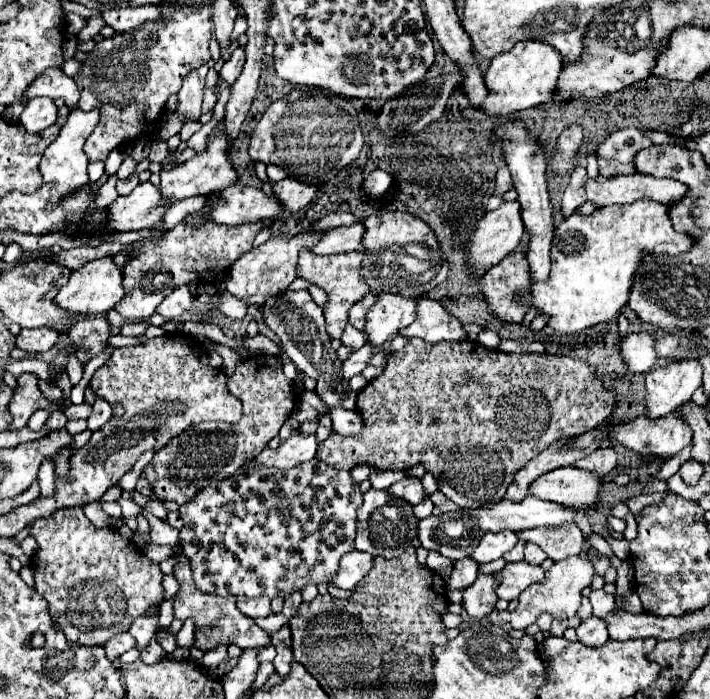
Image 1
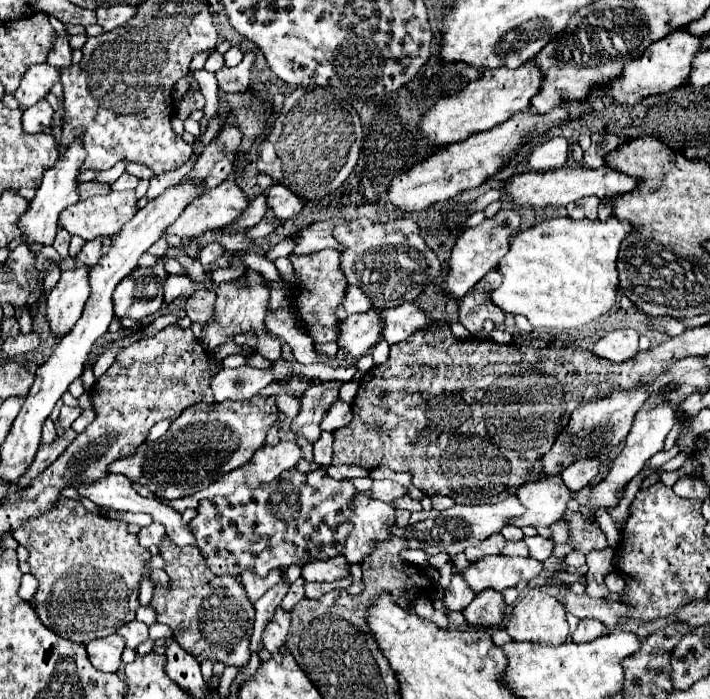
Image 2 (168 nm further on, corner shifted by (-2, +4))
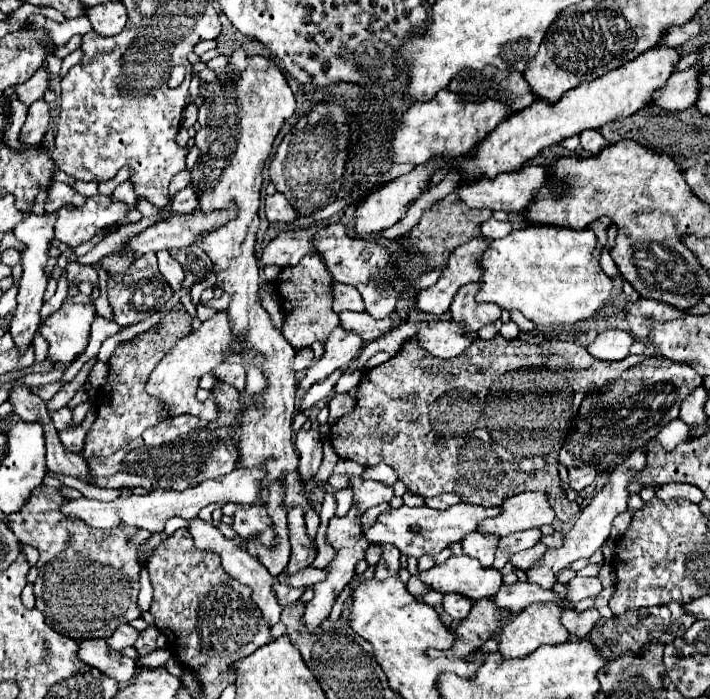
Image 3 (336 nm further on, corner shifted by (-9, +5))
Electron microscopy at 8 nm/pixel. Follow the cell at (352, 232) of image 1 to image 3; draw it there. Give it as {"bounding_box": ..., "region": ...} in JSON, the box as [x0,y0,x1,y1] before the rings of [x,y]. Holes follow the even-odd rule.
{"bounding_box":[261,227,319,267],"region":[[[319,227],[309,229],[289,229],[281,231],[263,251],[261,261],[265,265],[279,265],[289,267],[297,265],[305,255],[315,253],[313,251],[313,235],[319,231]]]}

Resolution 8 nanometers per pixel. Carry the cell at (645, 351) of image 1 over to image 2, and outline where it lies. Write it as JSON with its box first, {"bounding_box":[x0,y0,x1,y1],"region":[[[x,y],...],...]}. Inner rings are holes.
{"bounding_box":[592,330,638,362],"region":[[[614,330],[608,332],[604,338],[596,342],[592,352],[600,358],[606,358],[610,362],[624,362],[628,358],[634,358],[638,350],[638,332],[636,330]]]}

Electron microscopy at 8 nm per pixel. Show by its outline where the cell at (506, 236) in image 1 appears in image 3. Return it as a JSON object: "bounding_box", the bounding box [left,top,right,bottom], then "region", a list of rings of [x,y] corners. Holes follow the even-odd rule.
{"bounding_box":[415,239,489,315],"region":[[[471,239],[469,243],[463,243],[457,247],[451,257],[447,269],[441,273],[439,281],[423,291],[417,293],[415,309],[431,313],[431,315],[443,315],[449,309],[449,303],[453,301],[453,295],[467,283],[481,279],[481,259],[483,251],[489,249],[489,239]]]}

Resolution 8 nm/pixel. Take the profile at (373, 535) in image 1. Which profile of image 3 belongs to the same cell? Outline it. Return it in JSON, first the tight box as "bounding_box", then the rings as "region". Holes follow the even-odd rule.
{"bounding_box":[303,507,369,631],"region":[[[351,507],[345,517],[333,517],[333,519],[329,521],[327,539],[329,539],[329,543],[337,549],[337,557],[327,565],[327,571],[329,571],[327,579],[321,581],[321,583],[317,583],[317,585],[313,587],[313,589],[315,589],[315,597],[307,603],[307,611],[305,611],[305,615],[303,615],[303,621],[305,621],[305,625],[307,625],[309,631],[315,631],[315,629],[323,623],[323,619],[331,613],[331,607],[333,607],[335,599],[339,597],[339,593],[341,593],[341,591],[345,589],[345,585],[355,577],[355,567],[357,567],[357,563],[359,563],[361,559],[365,559],[365,553],[367,553],[367,545],[369,545],[369,543],[365,543],[365,539],[361,539],[361,531],[363,531],[363,529],[361,529],[359,517],[361,517],[361,513],[359,513],[355,507]]]}

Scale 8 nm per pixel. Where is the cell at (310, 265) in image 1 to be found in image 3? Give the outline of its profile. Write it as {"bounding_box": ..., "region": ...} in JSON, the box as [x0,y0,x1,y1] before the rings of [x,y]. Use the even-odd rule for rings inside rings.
{"bounding_box":[277,253,339,347],"region":[[[313,253],[301,259],[295,267],[285,267],[277,279],[277,291],[281,295],[281,305],[285,313],[283,335],[293,347],[307,347],[315,341],[325,343],[331,331],[339,325],[339,315],[331,309],[333,295],[331,295],[333,279],[329,269],[325,267],[321,255]]]}

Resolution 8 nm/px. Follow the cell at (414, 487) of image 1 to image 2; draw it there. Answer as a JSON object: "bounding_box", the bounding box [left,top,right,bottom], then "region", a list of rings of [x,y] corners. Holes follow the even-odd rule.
{"bounding_box":[370,480,406,502],"region":[[[376,480],[370,488],[370,496],[374,500],[382,500],[382,502],[394,502],[396,498],[406,496],[406,488],[396,484],[394,480]]]}

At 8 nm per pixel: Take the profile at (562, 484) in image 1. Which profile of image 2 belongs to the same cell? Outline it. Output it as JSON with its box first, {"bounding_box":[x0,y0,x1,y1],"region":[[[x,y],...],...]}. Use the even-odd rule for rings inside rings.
{"bounding_box":[506,476,574,526],"region":[[[548,476],[544,480],[536,480],[518,488],[516,496],[526,512],[518,518],[510,518],[506,524],[510,526],[550,526],[562,518],[568,498],[574,496],[566,486],[562,486],[560,476]]]}

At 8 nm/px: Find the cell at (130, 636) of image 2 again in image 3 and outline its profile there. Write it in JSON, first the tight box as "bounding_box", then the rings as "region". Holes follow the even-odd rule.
{"bounding_box":[107,625,139,651],"region":[[[123,625],[121,629],[117,629],[117,631],[107,639],[107,645],[109,645],[111,649],[121,651],[121,649],[125,649],[125,647],[133,647],[137,637],[139,637],[139,631],[137,631],[135,627]]]}

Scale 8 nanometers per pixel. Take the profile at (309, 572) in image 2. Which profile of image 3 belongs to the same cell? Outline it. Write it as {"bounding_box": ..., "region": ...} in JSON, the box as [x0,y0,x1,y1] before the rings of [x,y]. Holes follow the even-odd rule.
{"bounding_box":[287,567,325,587],"region":[[[305,567],[299,573],[295,573],[287,585],[291,587],[311,587],[315,583],[319,583],[321,579],[325,579],[325,569],[315,569],[315,567]]]}

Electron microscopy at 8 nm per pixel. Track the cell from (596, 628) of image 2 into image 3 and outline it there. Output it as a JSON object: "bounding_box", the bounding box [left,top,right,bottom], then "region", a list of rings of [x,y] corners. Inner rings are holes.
{"bounding_box":[561,609,601,639],"region":[[[565,609],[561,615],[561,623],[577,639],[585,639],[591,633],[591,629],[599,623],[599,619],[601,619],[601,615],[597,609],[587,609],[583,613],[575,613],[575,611]]]}

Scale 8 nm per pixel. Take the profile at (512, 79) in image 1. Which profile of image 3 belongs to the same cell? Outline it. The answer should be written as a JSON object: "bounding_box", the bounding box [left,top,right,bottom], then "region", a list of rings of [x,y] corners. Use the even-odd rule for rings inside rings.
{"bounding_box":[391,89,513,163],"region":[[[443,89],[439,91],[431,101],[425,103],[415,103],[411,105],[403,117],[401,123],[395,131],[391,151],[393,151],[393,161],[395,163],[427,163],[431,157],[453,157],[453,155],[465,155],[467,151],[473,149],[473,145],[493,127],[497,127],[501,121],[505,121],[513,109],[509,103],[497,101],[497,99],[485,99],[485,101],[463,101],[455,93]]]}

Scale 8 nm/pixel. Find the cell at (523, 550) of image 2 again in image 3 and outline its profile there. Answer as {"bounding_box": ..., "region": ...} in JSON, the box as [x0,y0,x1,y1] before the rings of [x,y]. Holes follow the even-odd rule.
{"bounding_box":[509,543,547,571],"region":[[[537,543],[537,545],[533,545],[527,551],[511,555],[509,563],[515,565],[515,567],[519,567],[519,569],[523,569],[523,571],[527,571],[529,567],[533,567],[533,563],[537,563],[537,559],[541,559],[541,553],[545,553],[545,551],[547,551],[547,547],[543,543]]]}

